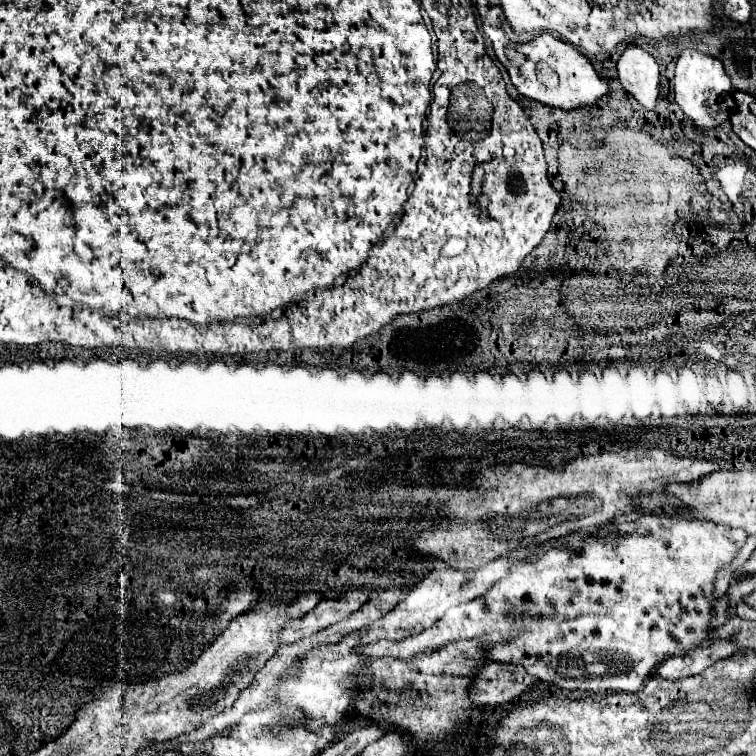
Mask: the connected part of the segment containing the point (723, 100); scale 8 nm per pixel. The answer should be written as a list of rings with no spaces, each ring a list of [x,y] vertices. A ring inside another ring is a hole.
[[[684,50],[680,54],[674,76],[674,94],[676,94],[674,100],[698,130],[716,128],[730,120],[730,114],[736,112],[732,92],[734,88],[730,84],[730,78],[726,76],[722,62],[718,58],[698,50]]]

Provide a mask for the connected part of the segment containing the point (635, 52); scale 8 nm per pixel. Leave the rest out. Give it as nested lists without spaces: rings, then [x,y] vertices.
[[[626,46],[618,60],[618,80],[644,110],[652,112],[658,100],[660,72],[656,60],[640,46]]]

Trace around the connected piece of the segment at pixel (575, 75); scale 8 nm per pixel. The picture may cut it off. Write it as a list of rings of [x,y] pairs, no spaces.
[[[480,2],[478,12],[482,14],[482,28],[486,36],[492,40],[494,54],[506,66],[510,74],[510,82],[516,90],[530,100],[536,100],[544,106],[560,108],[560,110],[576,110],[582,106],[594,106],[602,96],[608,94],[608,84],[598,76],[590,60],[580,54],[574,46],[554,38],[552,34],[540,34],[536,40],[528,44],[512,44],[506,40],[500,26],[500,6],[492,6],[488,2]]]

